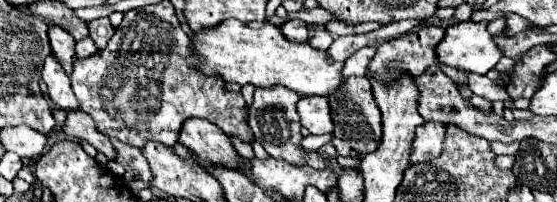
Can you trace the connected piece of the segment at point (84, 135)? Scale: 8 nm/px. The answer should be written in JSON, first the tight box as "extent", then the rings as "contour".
{"extent":[64,111,116,161],"contour":[[[78,111],[78,113],[70,113],[66,123],[64,123],[64,133],[68,137],[78,137],[78,139],[86,139],[90,145],[94,145],[98,149],[98,153],[106,155],[110,161],[116,159],[116,149],[112,145],[112,141],[102,135],[94,121],[88,117],[88,113],[84,111]]]}

